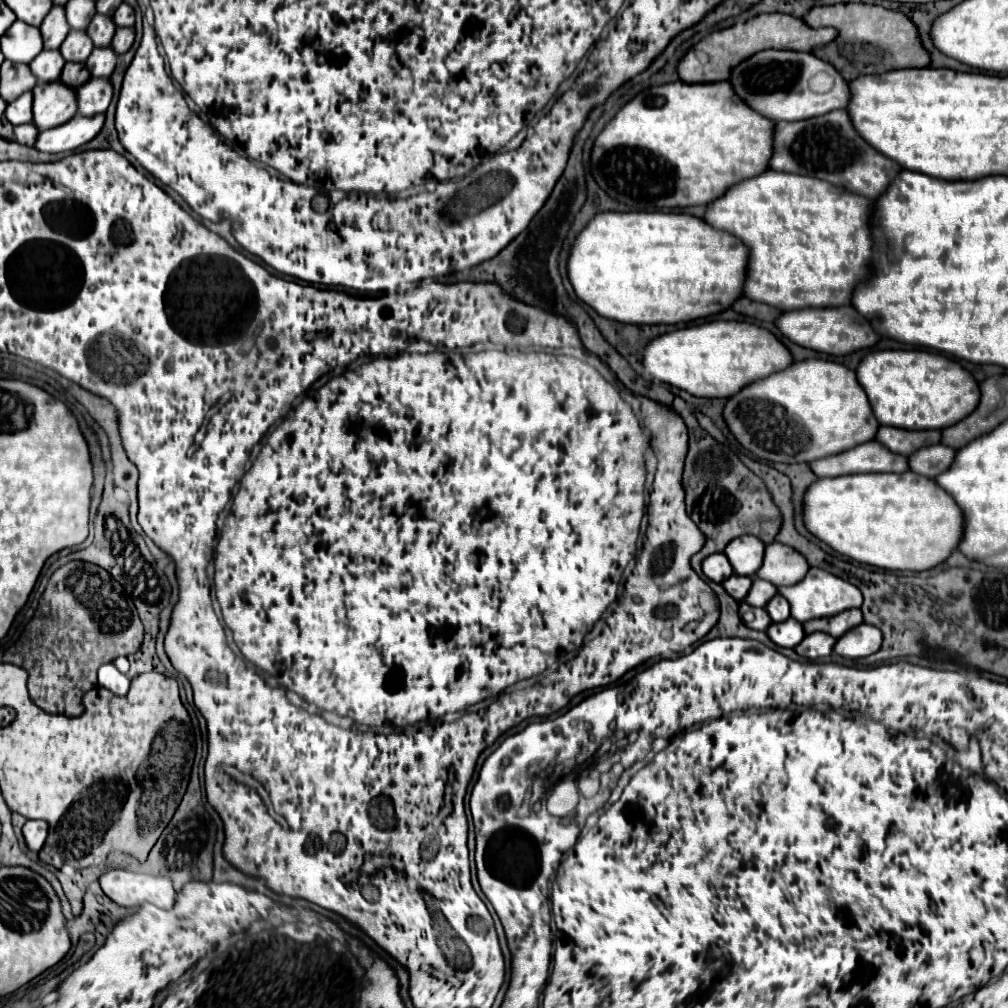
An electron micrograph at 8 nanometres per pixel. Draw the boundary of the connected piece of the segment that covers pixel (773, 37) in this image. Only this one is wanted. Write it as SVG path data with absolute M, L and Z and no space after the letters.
M758 14L748 18L746 22L734 24L730 28L718 30L702 38L696 46L692 46L686 56L678 62L676 72L680 80L698 84L698 82L718 82L728 80L730 68L742 62L744 58L766 50L766 48L780 48L780 50L798 50L798 52L810 52L810 48L828 44L836 38L834 28L808 28L800 18L788 16L788 14Z

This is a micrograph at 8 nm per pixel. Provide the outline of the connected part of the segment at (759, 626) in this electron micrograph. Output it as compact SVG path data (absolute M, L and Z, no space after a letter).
M742 604L740 612L742 612L742 614L744 614L744 612L752 612L752 614L754 614L754 620L748 624L752 630L766 630L766 628L772 624L772 620L770 620L770 616L768 616L768 612L766 612L764 608L750 608L750 606Z

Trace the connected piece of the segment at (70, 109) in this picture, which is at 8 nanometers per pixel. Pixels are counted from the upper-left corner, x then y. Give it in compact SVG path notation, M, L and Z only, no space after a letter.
M52 82L34 86L34 126L48 130L66 124L76 114L76 94L72 88Z

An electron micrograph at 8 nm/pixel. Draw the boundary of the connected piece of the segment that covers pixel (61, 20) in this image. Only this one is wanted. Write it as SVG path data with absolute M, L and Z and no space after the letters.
M52 6L52 12L48 12L48 16L44 18L40 32L44 38L44 50L60 48L60 44L64 42L64 38L70 32L70 26L66 22L66 14L64 14L62 6Z

